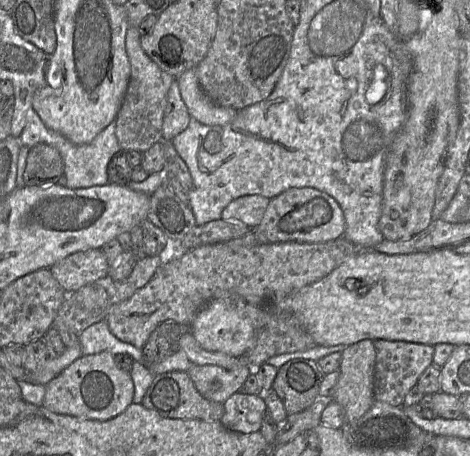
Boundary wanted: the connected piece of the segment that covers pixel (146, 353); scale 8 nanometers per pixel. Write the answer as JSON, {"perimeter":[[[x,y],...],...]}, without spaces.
{"perimeter":[[[174,321],[162,322],[149,336],[143,347],[143,363],[156,365],[180,349],[179,340],[189,330]]]}

